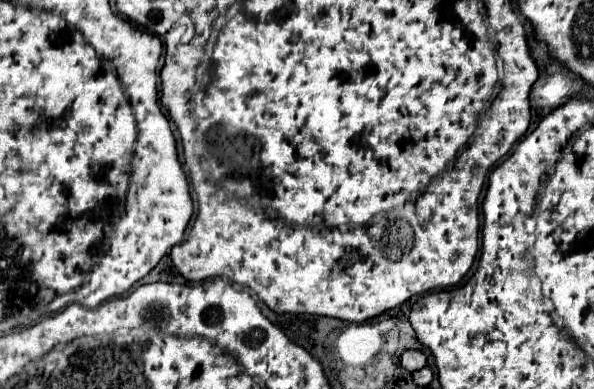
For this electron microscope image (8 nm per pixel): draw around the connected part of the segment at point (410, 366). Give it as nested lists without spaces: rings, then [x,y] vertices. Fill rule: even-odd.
[[[412,349],[404,351],[400,355],[400,365],[404,369],[408,369],[410,373],[414,373],[414,371],[418,371],[418,369],[422,369],[426,365],[426,355],[422,351],[412,351]]]

